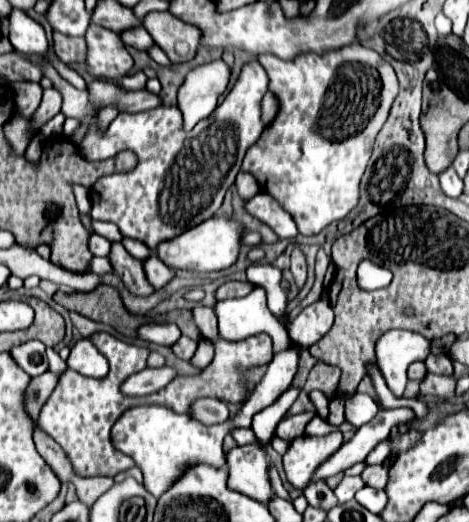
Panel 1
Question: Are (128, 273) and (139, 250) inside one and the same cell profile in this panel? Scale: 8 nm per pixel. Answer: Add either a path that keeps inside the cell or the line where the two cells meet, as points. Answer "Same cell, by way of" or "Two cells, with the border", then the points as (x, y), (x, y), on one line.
Two cells, with the border (121, 242), (124, 245), (124, 248), (126, 248), (126, 250), (135, 259), (142, 261)

